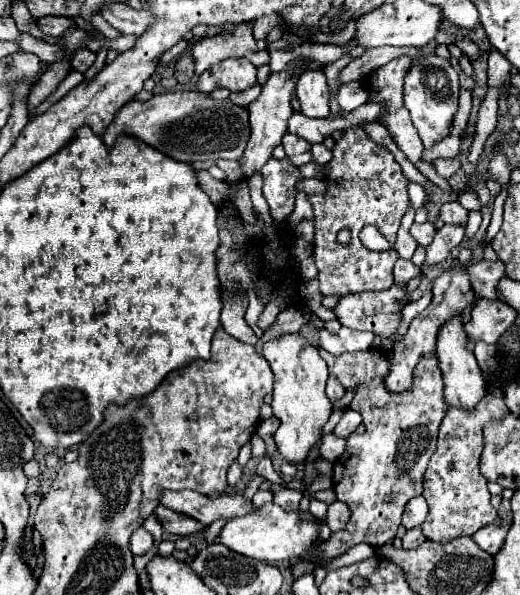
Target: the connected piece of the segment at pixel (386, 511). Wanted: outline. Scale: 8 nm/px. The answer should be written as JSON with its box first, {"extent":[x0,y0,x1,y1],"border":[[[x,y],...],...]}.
{"extent":[319,348,447,560],"border":[[[319,348],[319,354],[327,362],[329,374],[347,390],[357,386],[357,394],[349,406],[363,416],[365,424],[363,434],[351,434],[347,438],[343,456],[333,464],[337,500],[345,502],[351,510],[345,528],[333,532],[329,540],[319,544],[319,560],[333,560],[355,544],[365,542],[379,548],[395,538],[405,504],[423,492],[423,474],[435,452],[439,424],[447,414],[447,402],[443,400],[443,378],[435,356],[419,362],[411,392],[391,394],[383,384],[383,376],[389,370],[387,354],[365,350],[335,356],[323,348]]]}

